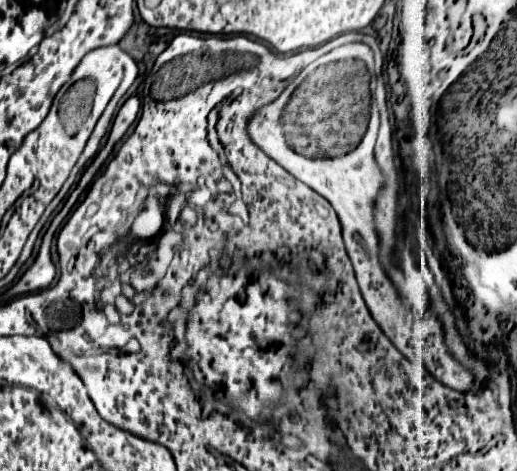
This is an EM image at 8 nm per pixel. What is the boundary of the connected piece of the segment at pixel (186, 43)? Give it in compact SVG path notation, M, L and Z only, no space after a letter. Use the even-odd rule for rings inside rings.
M189 33L177 35L168 45L168 47L157 57L152 73L156 73L165 63L176 57L190 53L190 50L196 50L203 43L203 39Z

